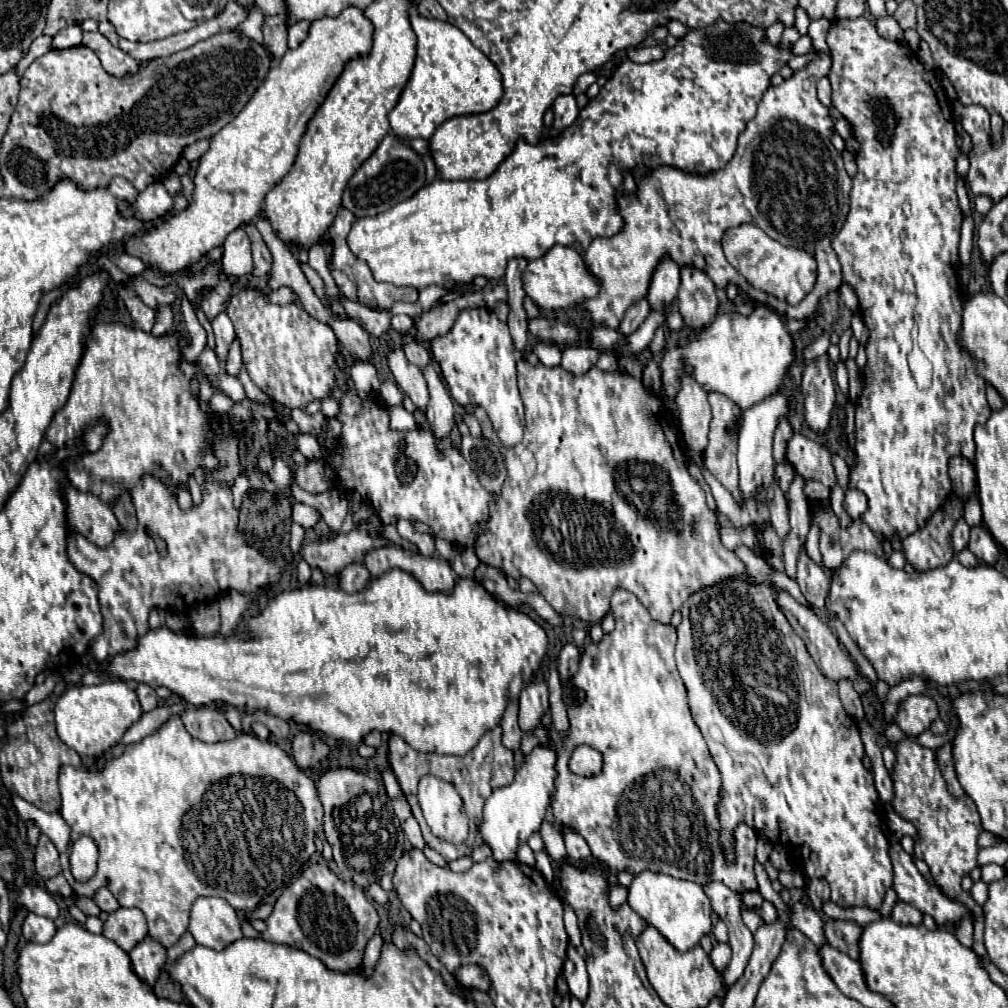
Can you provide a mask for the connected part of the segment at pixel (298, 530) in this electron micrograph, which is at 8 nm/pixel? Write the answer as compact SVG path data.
M293 523L291 525L291 541L289 541L289 545L291 545L291 551L297 555L297 551L301 549L301 543L303 543L303 537L305 537L305 527L303 525L299 525L299 523Z

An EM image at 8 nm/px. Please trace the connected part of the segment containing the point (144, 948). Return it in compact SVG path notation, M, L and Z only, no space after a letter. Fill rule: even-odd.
M145 937L131 953L131 967L135 971L135 975L149 987L155 985L161 967L165 965L167 959L167 949L163 945L159 945L155 939Z

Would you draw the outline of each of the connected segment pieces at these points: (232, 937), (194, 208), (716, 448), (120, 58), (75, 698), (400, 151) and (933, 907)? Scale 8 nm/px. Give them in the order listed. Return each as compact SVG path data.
M199 897L193 903L189 933L197 945L215 951L221 951L243 937L235 909L219 897Z
M347 7L335 19L323 17L319 21L313 21L311 29L309 29L309 37L297 49L287 49L287 53L281 57L281 61L269 69L265 83L257 89L257 93L253 95L249 105L245 105L245 109L241 109L241 113L229 125L225 125L225 129L221 129L217 135L213 135L211 147L201 157L199 167L193 177L195 193L193 193L193 203L189 205L189 209L173 215L169 221L161 223L157 229L129 239L127 251L135 257L141 257L147 263L151 263L153 269L157 269L157 271L177 273L177 271L189 267L191 263L195 263L201 255L209 253L213 247L221 245L225 241L225 237L231 231L235 231L241 223L253 221L263 205L265 195L291 169L293 159L297 155L297 145L299 145L301 135L305 133L307 121L313 117L319 103L325 99L325 95L333 87L335 79L343 71L343 65L349 59L369 53L371 33L373 33L371 23L363 17L361 9L357 9L357 7Z
M709 393L709 403L713 409L709 445L703 453L707 469L713 477L743 505L737 489L737 431L741 421L741 409L719 393Z
M99 31L93 33L83 33L83 45L93 49L97 53L97 57L101 59L103 69L111 75L111 77L125 77L125 75L133 75L139 73L139 69L145 65L143 61L129 57L129 53L125 53L123 49L111 45L111 41L101 35Z
M109 681L99 685L71 685L55 703L55 725L59 739L77 751L81 757L101 757L121 741L125 731L139 721L141 705L135 689L123 681Z
M393 133L385 135L375 153L355 171L343 191L343 207L355 217L377 215L393 205L409 199L417 189L425 185L425 163L409 145L401 143Z
M891 843L889 855L895 873L893 889L899 901L917 907L925 915L931 915L937 921L937 925L951 923L955 919L965 917L967 909L961 903L951 901L937 887L929 885L929 881L917 871L911 855L907 855L899 843Z

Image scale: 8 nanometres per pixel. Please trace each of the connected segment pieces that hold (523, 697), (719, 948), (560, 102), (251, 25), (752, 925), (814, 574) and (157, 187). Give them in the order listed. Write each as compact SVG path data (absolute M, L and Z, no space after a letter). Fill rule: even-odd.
M535 679L533 685L527 685L519 695L519 725L523 731L531 731L539 717L549 711L549 691L543 679Z
M717 943L709 953L709 959L717 971L723 971L731 961L731 947L727 943Z
M573 95L557 97L553 101L553 113L555 113L555 121L553 121L553 127L549 129L547 137L553 137L553 133L557 133L557 129L567 129L577 119L579 109L577 109L575 97Z
M261 9L253 11L251 17L247 17L237 29L235 29L239 35L247 37L247 39L253 39L257 41L259 45L263 43L263 31L261 31Z
M743 909L742 919L745 925L749 927L749 929L751 929L751 932L753 934L760 926L764 924L764 921L761 919L756 911L753 911L753 909Z
M805 551L799 557L799 565L797 565L797 583L801 587L801 593L805 595L805 599L811 603L813 609L823 609L825 601L827 601L827 593L829 593L829 579L825 577L823 569L819 565L815 565Z
M155 181L145 191L139 193L135 207L143 221L155 221L173 209L173 199L165 191L161 181Z

